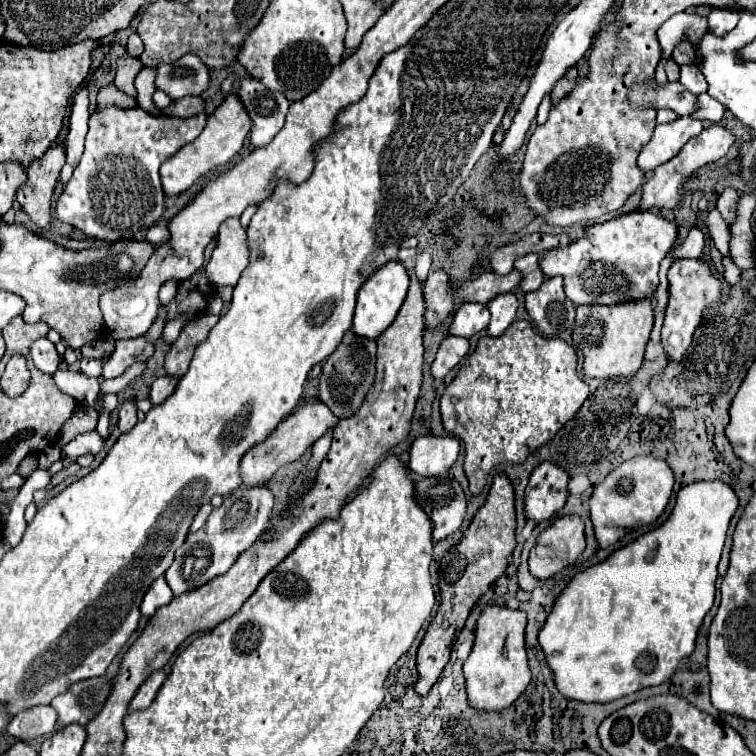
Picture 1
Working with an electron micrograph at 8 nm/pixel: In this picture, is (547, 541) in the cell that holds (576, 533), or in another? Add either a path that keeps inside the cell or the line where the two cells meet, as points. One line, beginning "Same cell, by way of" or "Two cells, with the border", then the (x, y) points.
Same cell, by way of (576, 535)

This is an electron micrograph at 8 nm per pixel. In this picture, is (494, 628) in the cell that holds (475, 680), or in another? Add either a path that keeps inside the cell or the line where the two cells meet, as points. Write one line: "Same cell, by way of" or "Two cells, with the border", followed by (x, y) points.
Same cell, by way of (477, 655)

